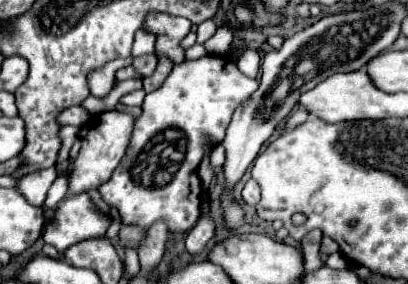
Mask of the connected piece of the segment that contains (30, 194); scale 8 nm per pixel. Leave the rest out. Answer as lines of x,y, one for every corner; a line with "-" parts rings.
43,168
43,170
35,170
29,172
25,176
21,176
19,180
19,192
29,200
29,204
33,206
43,206
43,200
47,196
49,186
53,184
53,180
57,178
55,168

